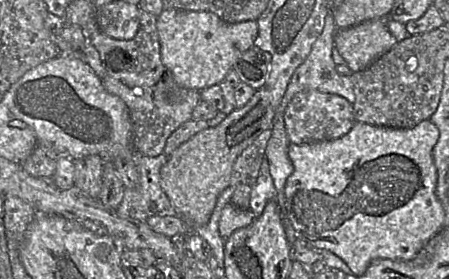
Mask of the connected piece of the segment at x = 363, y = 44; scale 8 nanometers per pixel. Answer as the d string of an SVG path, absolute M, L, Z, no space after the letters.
M381 20L338 29L334 35L334 49L353 73L365 70L397 42L388 30L387 22Z

